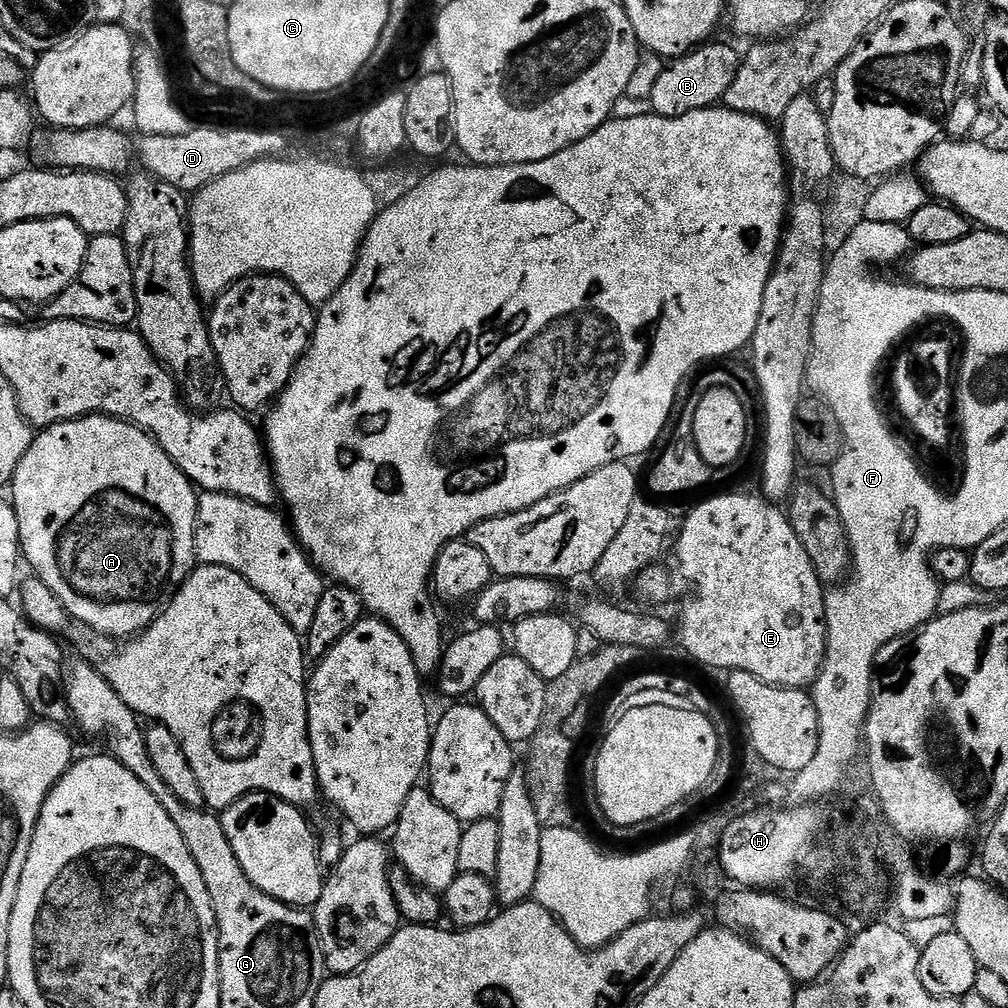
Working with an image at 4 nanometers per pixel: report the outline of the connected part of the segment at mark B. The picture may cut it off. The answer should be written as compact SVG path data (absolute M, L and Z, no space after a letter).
M705 42L684 56L677 56L664 67L662 74L658 74L658 82L654 82L650 97L651 111L655 115L681 116L719 105L723 101L726 90L730 90L730 82L734 82L738 74L742 56L728 44L712 43Z

